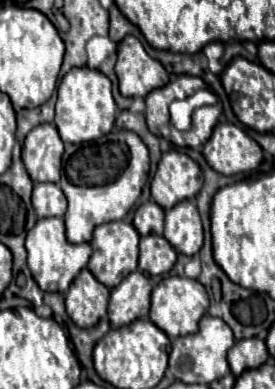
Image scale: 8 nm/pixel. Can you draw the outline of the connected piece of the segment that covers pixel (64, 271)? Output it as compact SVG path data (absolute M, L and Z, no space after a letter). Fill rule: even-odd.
M61 217L39 219L35 223L35 227L27 233L25 249L29 253L27 263L29 263L29 269L31 269L33 279L37 281L37 285L43 291L57 291L61 295L65 295L65 291L69 289L69 285L77 277L77 273L87 267L87 261L91 257L91 245L89 243L75 245L75 243L67 241L65 225L63 225Z

